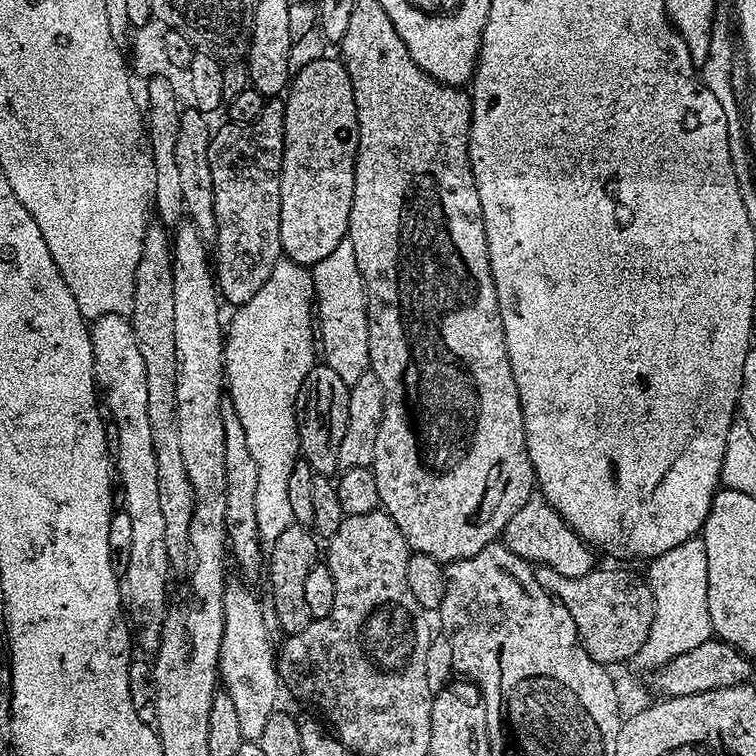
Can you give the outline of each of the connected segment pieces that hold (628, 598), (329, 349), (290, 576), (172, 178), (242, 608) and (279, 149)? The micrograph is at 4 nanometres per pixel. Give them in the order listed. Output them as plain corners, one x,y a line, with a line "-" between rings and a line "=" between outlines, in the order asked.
540,566
535,569
540,585
570,610
570,618
574,618
576,633
580,635
580,644
586,654
605,666
631,661
640,653
650,634
650,626
654,626
656,613
654,594
647,579
627,572
624,569
627,567
616,567
620,568
597,567
578,578
566,578
566,574
558,574
553,568
=
347,239
338,242
338,246
334,246
333,252
326,254
326,258
322,258
322,262
311,265
310,271
316,291
314,312
318,317
318,344
319,347
320,344
324,347
323,363
327,364
330,370
334,370
334,374
338,374
338,378
342,378
342,382
351,386
354,382
358,382
358,378
362,378
364,372
369,371
368,347
370,346
368,295
364,293
364,279
358,270
358,262
354,258
354,246
350,246
=
292,523
266,552
266,580
272,587
272,612
280,623
284,634
301,632
312,623
312,615
306,607
305,583
310,570
318,563
316,556
317,537
313,531
303,524
=
165,75
147,81
146,144
152,147
152,196
156,199
155,219
165,226
175,226
181,223
184,211
178,165
174,162
182,104
176,101
176,88
169,80
=
225,583
224,586
224,637
220,647
218,680
223,691
230,694
234,710
238,710
238,723
242,726
245,741
259,742
266,718
277,711
276,699
282,693
282,681
278,671
278,652
272,648
272,636
264,621
264,612
251,592
249,585
=
280,98
269,99
265,103
262,114
258,114
258,118
254,118
254,122
249,124
228,122
225,125
225,128
219,129
217,127
213,131
212,141
210,142
210,154
208,155
210,174
214,174
214,218
216,219
214,279
223,303
225,305
239,306
250,302
250,298
254,298
254,294
258,294
258,290
262,290
266,278
270,278
270,270
274,270
274,266
282,258
282,249
280,247
280,171
282,170
282,158
284,157
284,100

